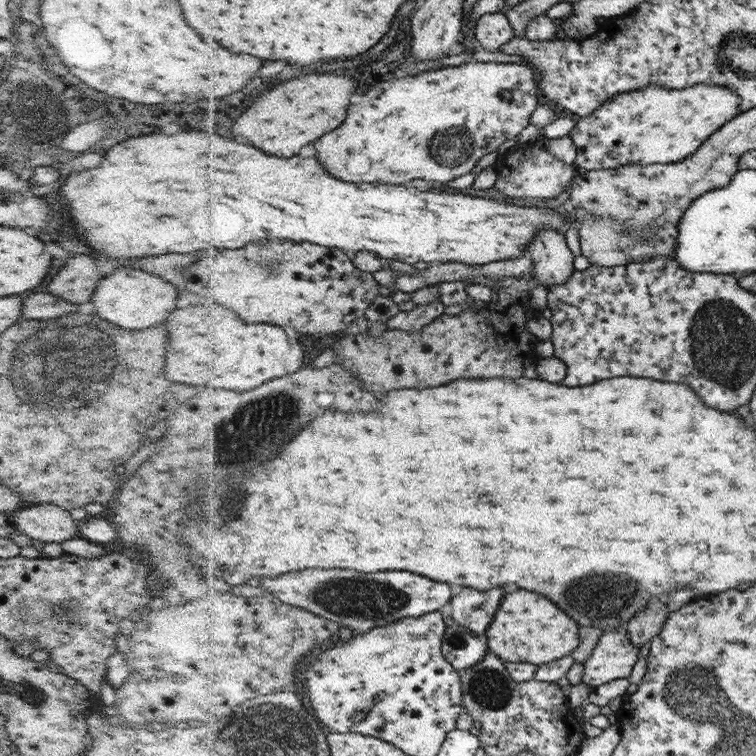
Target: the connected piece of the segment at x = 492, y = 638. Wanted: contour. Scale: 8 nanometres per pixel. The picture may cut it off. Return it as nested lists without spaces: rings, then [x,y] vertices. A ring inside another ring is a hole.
[[[516,590],[510,596],[506,594],[506,602],[502,602],[498,608],[489,628],[490,634],[486,634],[487,647],[504,662],[534,665],[554,662],[570,655],[580,642],[578,624],[548,598],[530,590]]]

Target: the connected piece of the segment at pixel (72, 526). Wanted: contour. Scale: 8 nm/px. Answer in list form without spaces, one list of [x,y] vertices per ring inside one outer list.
[[[42,503],[16,511],[11,522],[15,530],[36,542],[64,542],[79,536],[78,524],[68,510],[52,503]]]

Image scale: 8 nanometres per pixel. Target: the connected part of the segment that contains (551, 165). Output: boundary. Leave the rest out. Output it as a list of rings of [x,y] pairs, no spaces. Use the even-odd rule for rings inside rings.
[[[527,147],[511,152],[509,164],[497,172],[496,190],[512,198],[554,198],[558,196],[574,178],[574,168],[570,163],[562,162],[556,155],[544,148]]]

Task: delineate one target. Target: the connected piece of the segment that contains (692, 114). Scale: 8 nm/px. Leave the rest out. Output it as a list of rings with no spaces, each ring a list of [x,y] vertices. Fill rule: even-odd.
[[[650,84],[610,98],[596,112],[581,118],[567,135],[576,145],[575,163],[582,171],[670,164],[693,156],[710,136],[740,112],[740,96],[728,86],[697,84],[672,90]]]

